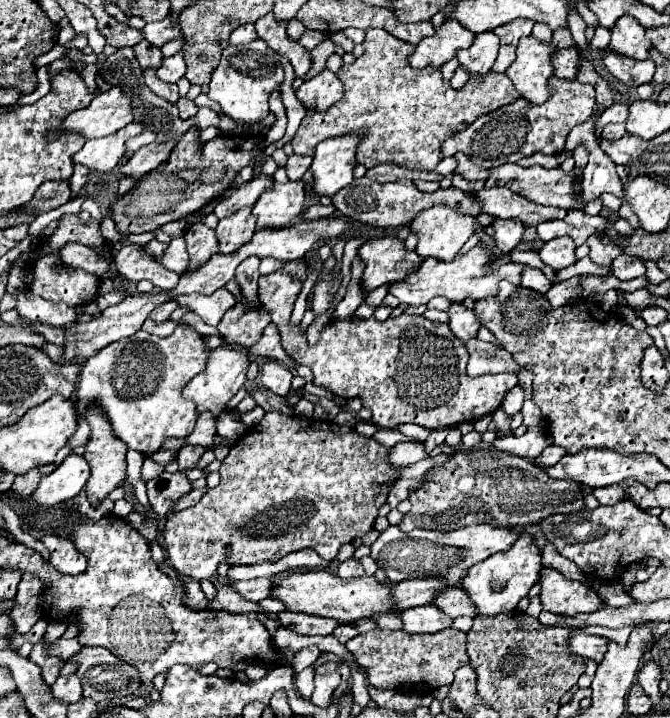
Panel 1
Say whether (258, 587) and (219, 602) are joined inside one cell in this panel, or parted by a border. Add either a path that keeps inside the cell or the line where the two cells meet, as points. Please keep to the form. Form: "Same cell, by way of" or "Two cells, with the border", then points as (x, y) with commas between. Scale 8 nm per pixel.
Two cells, with the border (228, 583), (230, 585), (230, 589), (237, 591), (241, 595), (242, 599), (258, 603)

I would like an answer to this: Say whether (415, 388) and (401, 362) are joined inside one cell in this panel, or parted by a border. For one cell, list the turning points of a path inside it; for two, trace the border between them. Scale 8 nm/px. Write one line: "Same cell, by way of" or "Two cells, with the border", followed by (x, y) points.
Same cell, by way of (403, 379)

